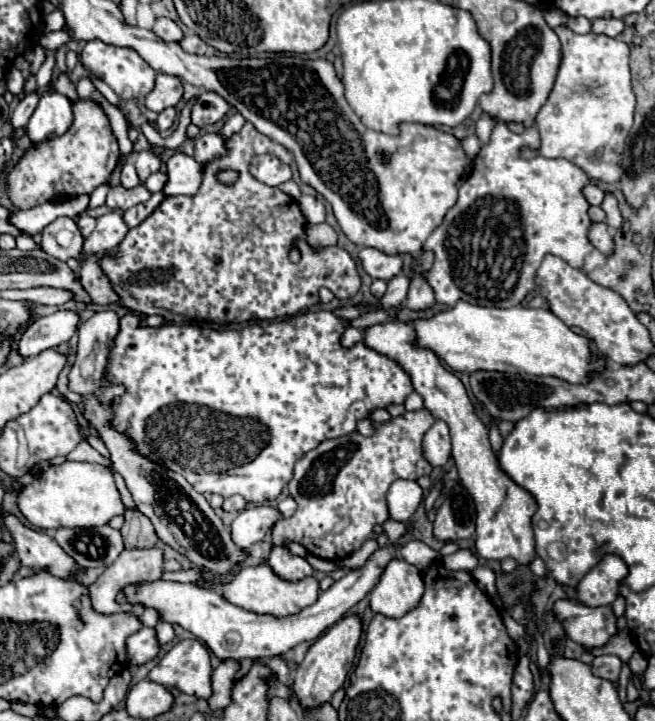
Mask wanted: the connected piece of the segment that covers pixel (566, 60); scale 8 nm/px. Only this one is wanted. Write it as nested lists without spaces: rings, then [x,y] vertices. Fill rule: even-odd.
[[[566,25],[554,29],[562,43],[562,63],[548,101],[536,117],[542,137],[540,155],[568,159],[592,179],[616,183],[622,175],[624,141],[632,127],[634,93],[630,83],[630,47],[608,35],[574,33]]]

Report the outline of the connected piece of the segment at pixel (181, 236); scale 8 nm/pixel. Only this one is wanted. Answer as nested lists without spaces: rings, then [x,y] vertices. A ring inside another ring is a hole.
[[[246,123],[238,133],[234,133],[230,139],[228,139],[228,155],[218,159],[218,161],[212,161],[204,167],[204,181],[198,189],[196,195],[192,197],[184,197],[184,195],[178,195],[178,197],[166,197],[162,201],[162,205],[144,221],[140,223],[138,227],[132,227],[128,231],[128,235],[124,237],[124,241],[118,245],[116,253],[114,255],[108,255],[104,259],[100,259],[100,265],[104,269],[104,273],[108,275],[108,279],[112,281],[116,293],[120,295],[120,303],[126,305],[128,309],[132,309],[134,313],[142,313],[142,315],[162,315],[166,317],[168,321],[176,323],[176,325],[182,325],[182,323],[214,323],[214,325],[224,325],[224,323],[246,323],[246,321],[252,321],[252,319],[276,319],[276,317],[292,317],[312,305],[316,305],[320,299],[318,299],[318,289],[320,287],[328,287],[338,299],[350,299],[352,295],[358,293],[360,289],[360,275],[356,271],[356,263],[354,259],[340,247],[328,247],[328,249],[322,249],[322,251],[314,251],[308,243],[306,243],[306,235],[304,235],[304,225],[306,225],[306,219],[298,207],[298,203],[288,197],[286,193],[282,193],[280,189],[276,187],[268,187],[260,181],[256,181],[250,173],[248,173],[248,163],[254,155],[262,155],[262,153],[272,153],[276,157],[280,157],[280,161],[286,161],[286,163],[292,163],[294,157],[290,155],[288,149],[284,149],[282,145],[274,143],[270,137],[262,135],[260,131],[256,131],[256,127],[252,123]],[[226,169],[232,169],[238,173],[238,179],[232,183],[232,185],[224,185],[218,181],[218,173],[220,171],[226,171]],[[298,241],[298,251],[300,251],[300,261],[298,263],[292,263],[288,259],[288,253],[290,253],[290,247],[292,243]]]

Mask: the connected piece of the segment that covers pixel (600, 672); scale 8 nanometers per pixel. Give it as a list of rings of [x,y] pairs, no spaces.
[[[600,655],[592,663],[592,673],[600,679],[616,683],[622,671],[622,661],[616,655]]]

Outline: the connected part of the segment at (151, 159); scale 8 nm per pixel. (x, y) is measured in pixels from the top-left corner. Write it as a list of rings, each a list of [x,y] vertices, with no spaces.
[[[140,151],[138,153],[138,157],[136,157],[136,161],[134,161],[134,165],[136,165],[136,173],[138,173],[138,179],[140,181],[146,181],[152,173],[156,173],[158,169],[160,169],[160,159],[154,155],[154,153],[150,153],[150,151]]]

